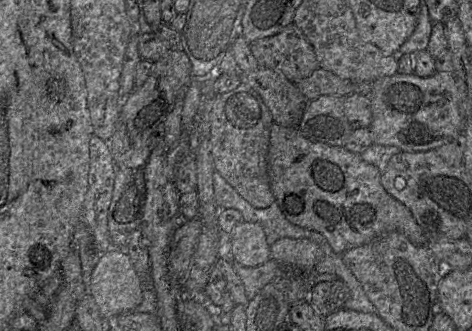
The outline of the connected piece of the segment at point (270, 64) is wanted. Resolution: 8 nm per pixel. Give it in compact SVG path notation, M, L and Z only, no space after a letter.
M295 23L273 36L253 41L251 52L261 67L281 72L295 83L320 67L313 45Z

